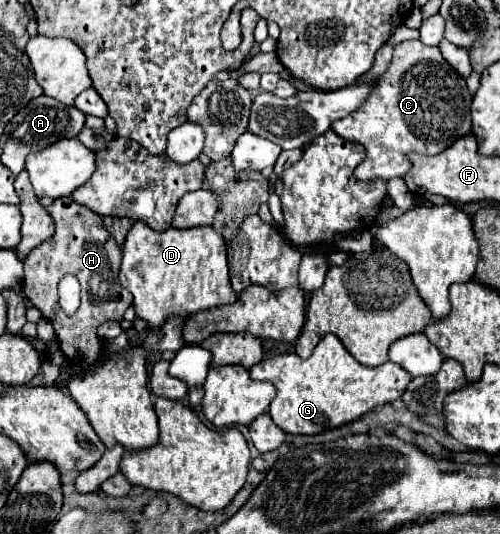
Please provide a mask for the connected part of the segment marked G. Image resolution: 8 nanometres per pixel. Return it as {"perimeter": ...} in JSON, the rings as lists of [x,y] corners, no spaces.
{"perimeter":[[[327,333],[309,359],[301,359],[295,353],[269,357],[257,363],[257,367],[251,367],[251,379],[271,381],[275,385],[277,397],[269,405],[269,415],[277,427],[295,435],[317,435],[399,399],[411,375],[391,361],[379,367],[365,367],[353,359],[333,333]]]}

